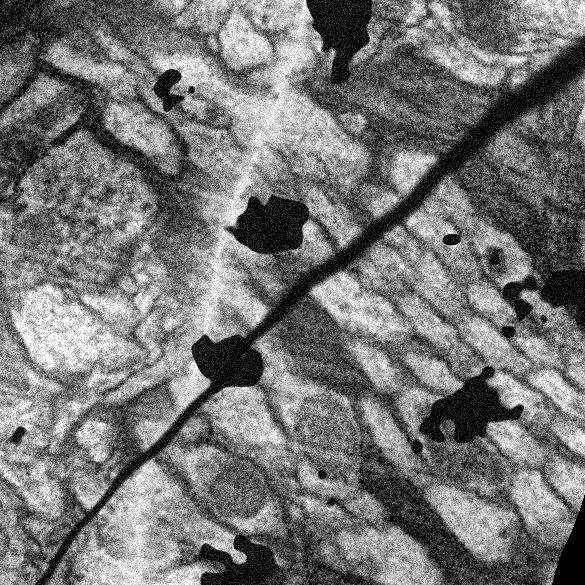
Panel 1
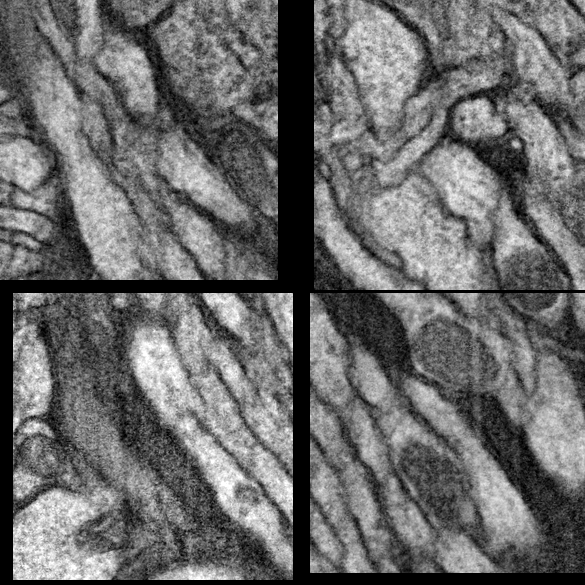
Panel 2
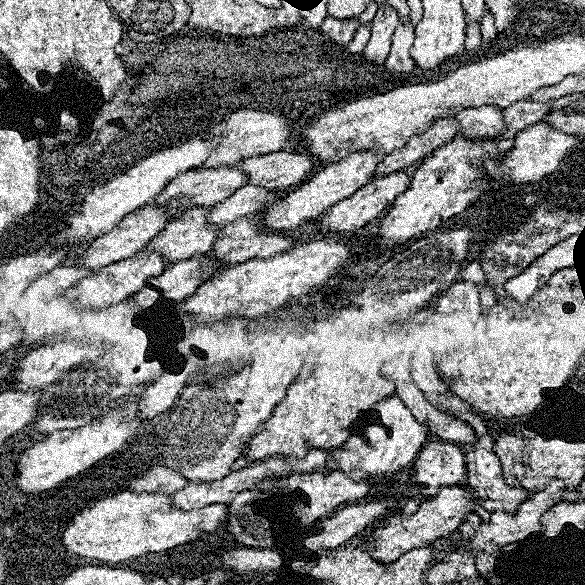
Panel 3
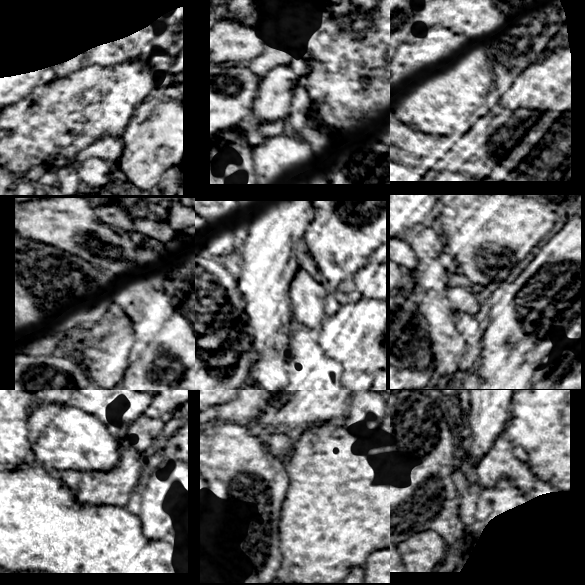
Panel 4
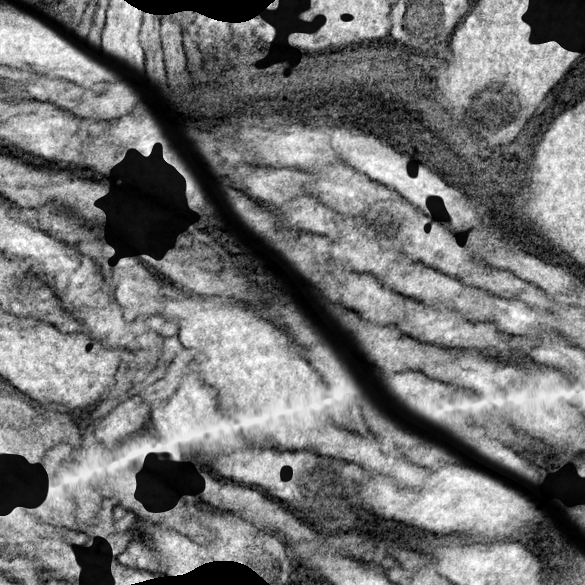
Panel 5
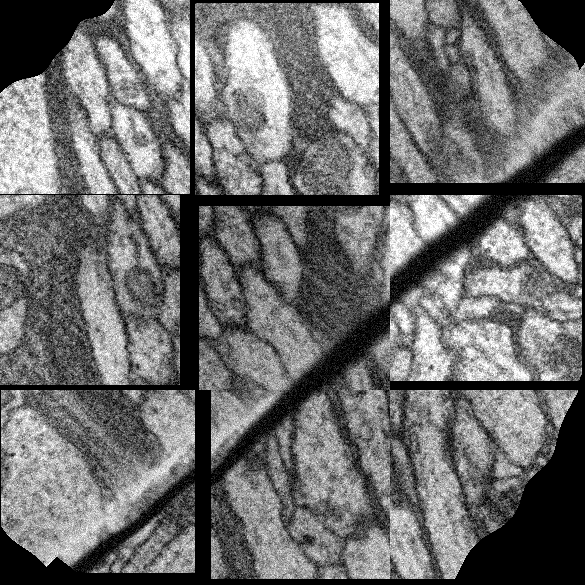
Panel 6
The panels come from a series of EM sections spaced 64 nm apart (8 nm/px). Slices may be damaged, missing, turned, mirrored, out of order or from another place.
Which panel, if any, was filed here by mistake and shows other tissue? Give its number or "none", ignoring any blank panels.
4

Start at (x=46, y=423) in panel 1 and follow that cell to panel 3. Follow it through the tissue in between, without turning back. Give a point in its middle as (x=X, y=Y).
(x=566, y=457)

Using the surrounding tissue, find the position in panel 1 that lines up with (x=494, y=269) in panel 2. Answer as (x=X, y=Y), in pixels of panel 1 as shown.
(x=226, y=447)

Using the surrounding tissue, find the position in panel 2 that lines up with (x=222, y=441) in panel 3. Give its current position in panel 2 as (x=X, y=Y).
(x=463, y=330)

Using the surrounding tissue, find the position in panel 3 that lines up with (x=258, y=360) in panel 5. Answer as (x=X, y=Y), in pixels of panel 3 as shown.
(x=333, y=380)

